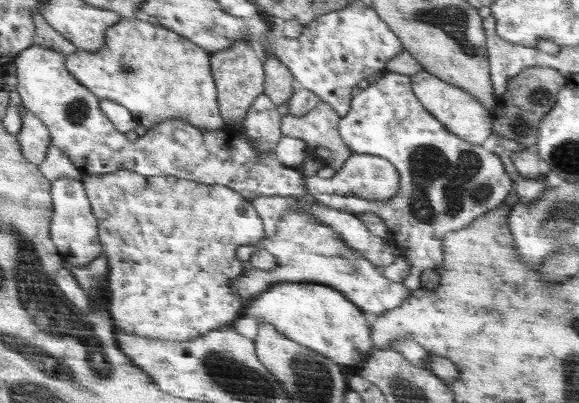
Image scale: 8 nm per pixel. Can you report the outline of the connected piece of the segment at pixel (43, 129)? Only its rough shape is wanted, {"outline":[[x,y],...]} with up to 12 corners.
{"outline":[[26,109],[16,137],[27,160],[44,166],[54,140],[46,121]]}

